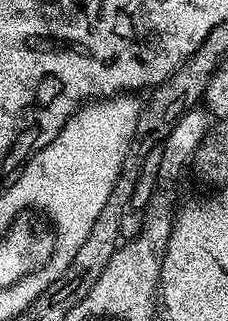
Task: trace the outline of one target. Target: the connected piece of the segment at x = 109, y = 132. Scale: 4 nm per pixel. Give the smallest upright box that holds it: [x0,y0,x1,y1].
[18,93,141,237]

